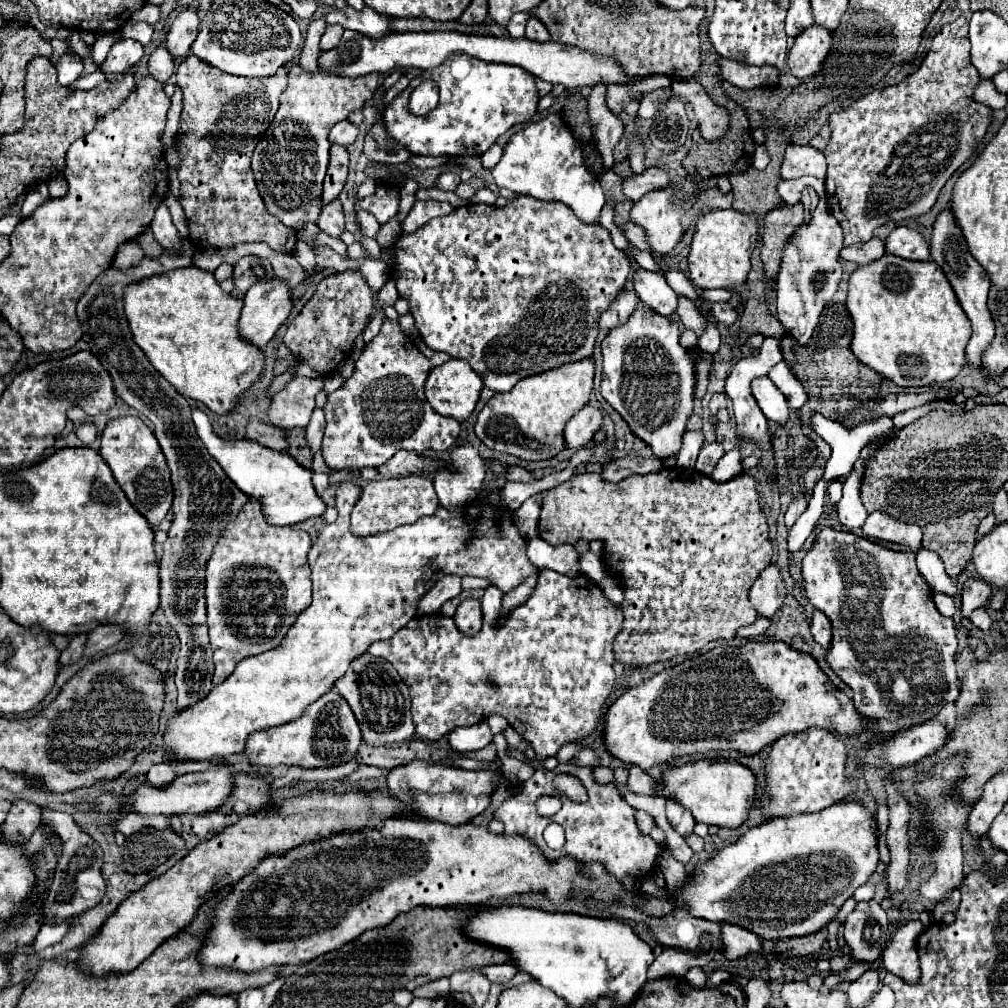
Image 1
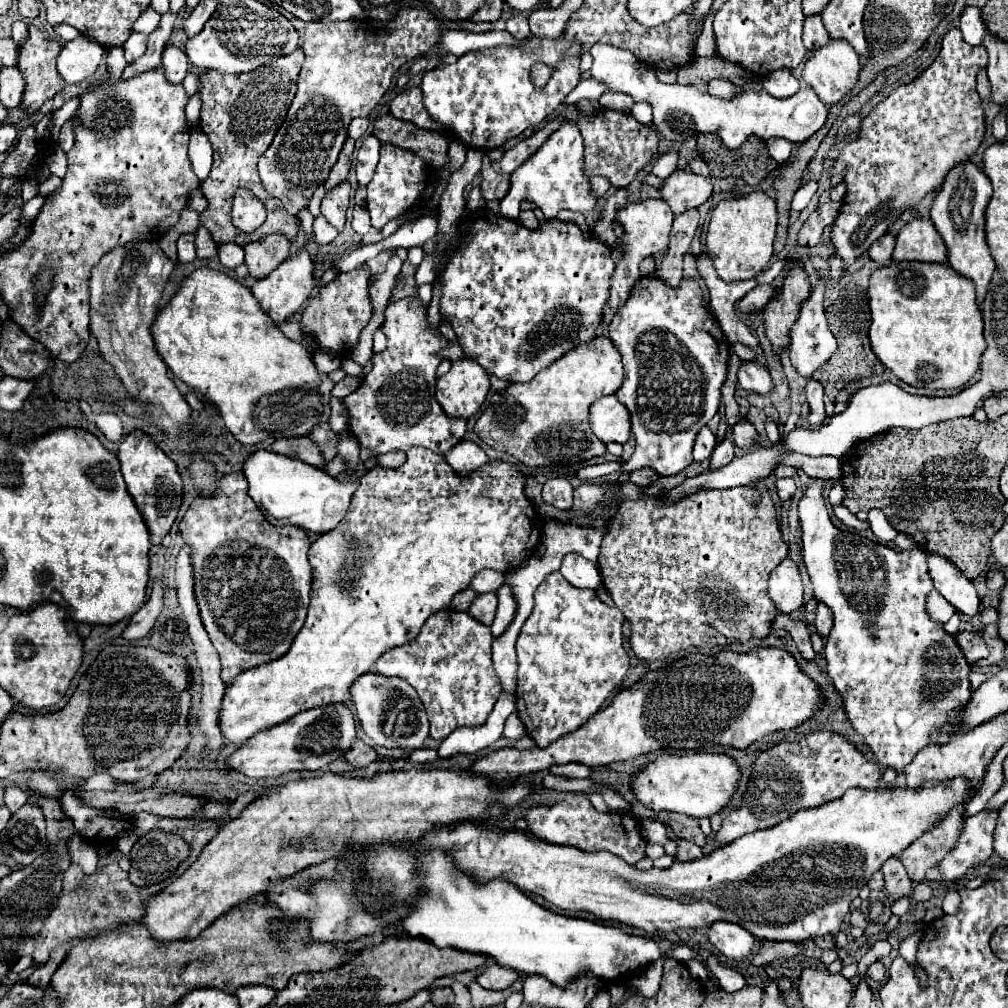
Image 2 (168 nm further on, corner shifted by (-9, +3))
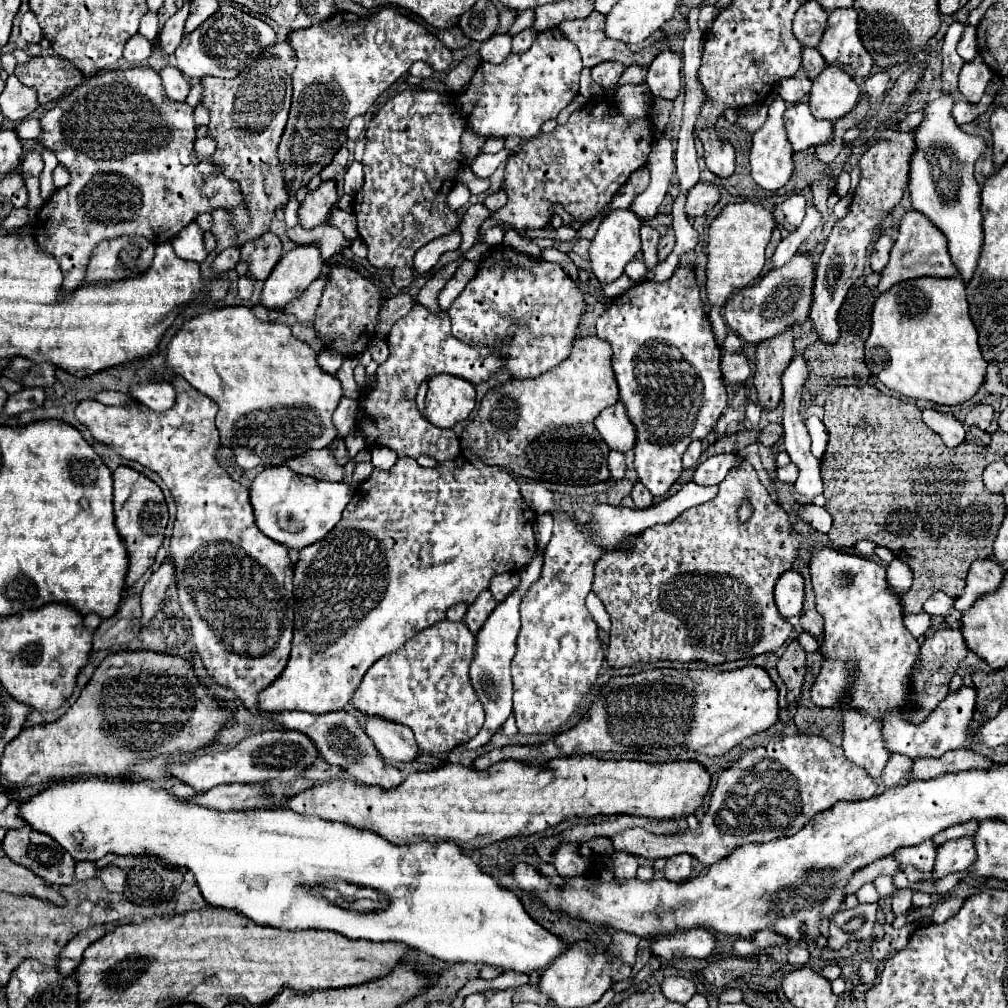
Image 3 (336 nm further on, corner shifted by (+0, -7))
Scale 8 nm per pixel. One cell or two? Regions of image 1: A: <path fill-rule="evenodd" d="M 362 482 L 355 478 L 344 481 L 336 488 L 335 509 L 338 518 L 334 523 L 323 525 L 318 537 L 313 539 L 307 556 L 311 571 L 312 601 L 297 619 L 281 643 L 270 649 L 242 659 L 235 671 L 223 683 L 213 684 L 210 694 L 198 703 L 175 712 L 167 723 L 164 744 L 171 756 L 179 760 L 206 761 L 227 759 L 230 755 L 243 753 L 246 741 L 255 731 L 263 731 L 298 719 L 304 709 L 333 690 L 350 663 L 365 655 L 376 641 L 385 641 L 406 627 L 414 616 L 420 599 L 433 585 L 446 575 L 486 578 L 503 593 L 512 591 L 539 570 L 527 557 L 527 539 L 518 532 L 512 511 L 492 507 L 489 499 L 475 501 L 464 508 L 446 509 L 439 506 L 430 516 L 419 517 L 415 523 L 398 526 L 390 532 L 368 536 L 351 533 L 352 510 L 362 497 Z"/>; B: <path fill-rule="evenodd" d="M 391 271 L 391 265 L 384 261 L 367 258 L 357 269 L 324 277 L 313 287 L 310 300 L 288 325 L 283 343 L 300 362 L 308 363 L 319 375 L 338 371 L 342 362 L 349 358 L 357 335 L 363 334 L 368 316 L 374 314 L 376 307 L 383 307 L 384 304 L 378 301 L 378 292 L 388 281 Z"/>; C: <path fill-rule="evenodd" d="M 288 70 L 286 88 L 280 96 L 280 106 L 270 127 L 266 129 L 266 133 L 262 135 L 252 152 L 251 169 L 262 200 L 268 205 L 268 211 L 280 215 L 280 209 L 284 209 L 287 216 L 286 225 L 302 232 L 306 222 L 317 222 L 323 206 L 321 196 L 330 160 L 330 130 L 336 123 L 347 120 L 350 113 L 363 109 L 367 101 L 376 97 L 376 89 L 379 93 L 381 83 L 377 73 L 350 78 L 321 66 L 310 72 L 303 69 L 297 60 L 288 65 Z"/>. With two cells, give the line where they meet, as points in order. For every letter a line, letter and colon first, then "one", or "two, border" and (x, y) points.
A: one
B: two, border (359, 268), (372, 293), (372, 308), (374, 310)
C: one

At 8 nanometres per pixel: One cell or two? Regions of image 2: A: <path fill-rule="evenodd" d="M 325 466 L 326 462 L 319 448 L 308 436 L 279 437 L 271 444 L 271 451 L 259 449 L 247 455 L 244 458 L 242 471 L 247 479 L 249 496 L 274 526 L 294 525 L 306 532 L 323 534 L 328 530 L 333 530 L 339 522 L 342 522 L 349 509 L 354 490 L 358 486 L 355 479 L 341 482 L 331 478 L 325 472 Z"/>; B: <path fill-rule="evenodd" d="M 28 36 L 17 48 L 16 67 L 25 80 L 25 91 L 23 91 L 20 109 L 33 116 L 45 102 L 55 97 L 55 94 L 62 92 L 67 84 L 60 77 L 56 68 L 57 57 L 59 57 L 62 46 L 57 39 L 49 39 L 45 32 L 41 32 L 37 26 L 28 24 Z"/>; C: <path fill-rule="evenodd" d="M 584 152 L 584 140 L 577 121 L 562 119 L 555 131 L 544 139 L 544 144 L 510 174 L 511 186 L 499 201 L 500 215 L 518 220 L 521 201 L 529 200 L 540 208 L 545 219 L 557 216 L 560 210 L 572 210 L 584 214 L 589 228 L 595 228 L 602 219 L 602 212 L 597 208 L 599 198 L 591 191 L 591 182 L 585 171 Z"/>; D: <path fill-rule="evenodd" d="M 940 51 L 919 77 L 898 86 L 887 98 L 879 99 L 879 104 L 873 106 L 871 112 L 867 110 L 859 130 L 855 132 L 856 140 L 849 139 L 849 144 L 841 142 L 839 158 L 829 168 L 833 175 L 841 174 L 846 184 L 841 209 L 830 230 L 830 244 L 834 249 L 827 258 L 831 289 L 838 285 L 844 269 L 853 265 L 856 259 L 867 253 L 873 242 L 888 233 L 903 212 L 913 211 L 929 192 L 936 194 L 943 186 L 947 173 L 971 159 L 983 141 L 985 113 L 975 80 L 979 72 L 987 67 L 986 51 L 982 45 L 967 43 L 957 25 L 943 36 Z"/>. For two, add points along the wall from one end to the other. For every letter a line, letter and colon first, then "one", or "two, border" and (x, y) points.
A: two, border (271, 451), (276, 451), (323, 468)
B: one
C: one
D: one

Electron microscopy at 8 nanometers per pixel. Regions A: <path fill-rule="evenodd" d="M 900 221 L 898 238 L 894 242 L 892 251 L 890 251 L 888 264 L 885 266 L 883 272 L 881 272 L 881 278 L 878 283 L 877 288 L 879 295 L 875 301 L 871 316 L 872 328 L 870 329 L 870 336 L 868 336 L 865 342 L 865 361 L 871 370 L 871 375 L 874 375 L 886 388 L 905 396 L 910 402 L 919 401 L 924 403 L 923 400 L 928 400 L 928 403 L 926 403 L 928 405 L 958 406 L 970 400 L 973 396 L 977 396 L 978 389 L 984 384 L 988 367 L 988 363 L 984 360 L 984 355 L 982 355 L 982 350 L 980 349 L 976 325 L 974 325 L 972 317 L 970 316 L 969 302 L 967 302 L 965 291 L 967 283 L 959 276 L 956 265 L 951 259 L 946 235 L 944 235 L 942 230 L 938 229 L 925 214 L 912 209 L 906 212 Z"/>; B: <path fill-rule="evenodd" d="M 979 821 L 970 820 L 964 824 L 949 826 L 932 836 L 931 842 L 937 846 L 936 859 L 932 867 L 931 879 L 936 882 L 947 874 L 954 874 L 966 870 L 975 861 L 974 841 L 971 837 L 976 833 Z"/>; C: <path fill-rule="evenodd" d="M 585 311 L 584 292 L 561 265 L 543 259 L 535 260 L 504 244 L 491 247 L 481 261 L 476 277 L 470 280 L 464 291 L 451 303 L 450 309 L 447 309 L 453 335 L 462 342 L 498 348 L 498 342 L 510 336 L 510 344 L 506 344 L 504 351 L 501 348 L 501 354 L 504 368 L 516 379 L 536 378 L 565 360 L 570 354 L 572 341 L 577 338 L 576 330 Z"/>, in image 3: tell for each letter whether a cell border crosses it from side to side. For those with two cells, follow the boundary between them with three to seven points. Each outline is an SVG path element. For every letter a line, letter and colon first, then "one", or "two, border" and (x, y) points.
A: two, border (958, 275), (956, 274), (952, 277), (924, 276), (906, 279), (899, 281), (879, 294)
B: two, border (970, 837), (960, 836), (947, 839), (937, 847)
C: one

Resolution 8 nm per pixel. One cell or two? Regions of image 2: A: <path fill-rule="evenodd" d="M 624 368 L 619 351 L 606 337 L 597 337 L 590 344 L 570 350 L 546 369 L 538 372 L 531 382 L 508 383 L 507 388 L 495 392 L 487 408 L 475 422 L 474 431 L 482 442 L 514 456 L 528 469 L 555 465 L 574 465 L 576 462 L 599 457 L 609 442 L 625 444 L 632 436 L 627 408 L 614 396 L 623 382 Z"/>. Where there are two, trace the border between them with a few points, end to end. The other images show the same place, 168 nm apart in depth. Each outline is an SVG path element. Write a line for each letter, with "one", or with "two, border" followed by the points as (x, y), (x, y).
A: two, border (613, 394), (598, 397), (587, 408), (587, 421), (590, 430), (605, 445)

